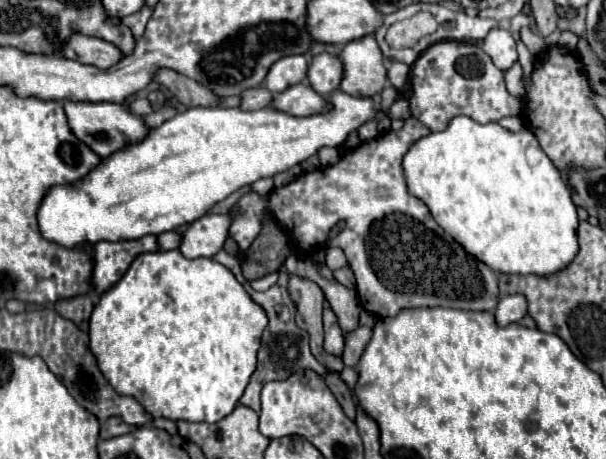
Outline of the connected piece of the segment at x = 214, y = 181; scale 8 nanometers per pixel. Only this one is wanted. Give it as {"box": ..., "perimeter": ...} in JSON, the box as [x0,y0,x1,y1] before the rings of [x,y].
{"box":[37,91,375,249],"perimeter":[[[335,91],[335,93],[329,95],[329,101],[333,103],[331,111],[319,113],[319,115],[311,115],[311,117],[293,117],[293,115],[283,113],[283,111],[273,109],[273,107],[259,109],[259,111],[243,111],[239,107],[235,107],[235,109],[229,109],[229,107],[193,107],[193,109],[187,109],[183,113],[177,113],[173,119],[165,121],[163,125],[153,127],[143,141],[127,143],[119,151],[115,151],[109,157],[101,159],[101,163],[95,169],[91,169],[83,179],[79,179],[79,181],[75,181],[71,185],[55,185],[55,187],[51,187],[49,193],[43,197],[43,201],[39,205],[39,211],[37,211],[37,223],[39,223],[41,237],[51,241],[51,243],[57,243],[57,245],[61,245],[65,249],[75,249],[75,247],[85,247],[87,243],[93,247],[99,241],[127,241],[127,239],[139,239],[143,235],[157,235],[157,233],[163,233],[163,231],[181,229],[187,223],[193,223],[195,219],[199,219],[199,215],[205,215],[215,203],[223,201],[233,191],[237,191],[237,189],[241,189],[245,185],[251,185],[257,179],[275,177],[277,173],[283,173],[283,171],[291,169],[293,165],[297,165],[297,163],[305,161],[307,157],[315,155],[319,151],[319,147],[339,147],[339,145],[343,145],[343,141],[347,139],[347,135],[351,131],[357,131],[365,121],[375,117],[375,105],[373,105],[373,99],[369,99],[369,97],[357,99],[357,97],[351,97],[351,95],[343,93],[343,91]]]}

